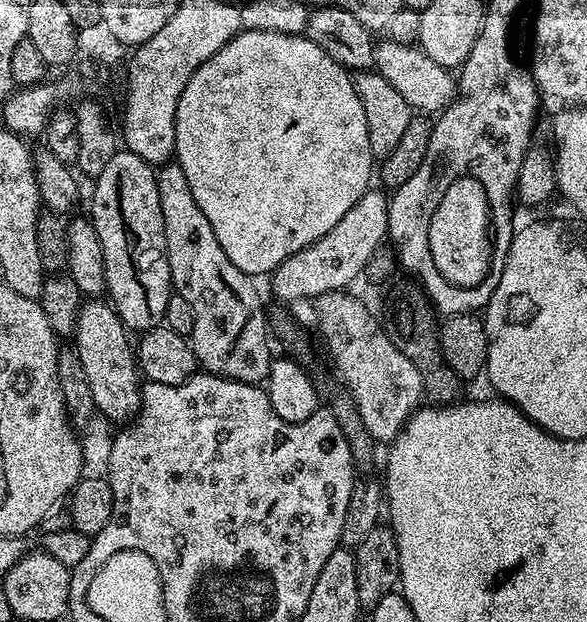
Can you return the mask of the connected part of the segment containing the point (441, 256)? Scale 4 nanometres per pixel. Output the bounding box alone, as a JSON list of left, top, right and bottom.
[428,176,492,281]

